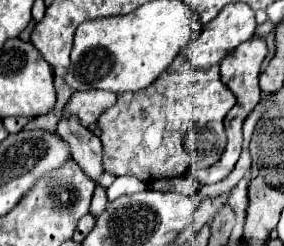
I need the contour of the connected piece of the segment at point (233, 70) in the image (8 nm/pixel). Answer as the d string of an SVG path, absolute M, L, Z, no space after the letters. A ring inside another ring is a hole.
M253 36L249 42L241 44L241 48L237 48L237 52L233 52L233 56L229 56L229 60L225 60L225 64L221 64L221 78L223 78L223 84L235 94L237 98L237 104L233 106L233 110L227 114L225 118L225 130L227 130L227 148L225 148L225 156L221 156L219 164L215 164L213 168L207 168L207 170L201 170L201 172L195 172L197 180L201 184L215 184L215 182L221 182L225 180L231 170L235 168L237 160L239 160L239 154L241 154L241 144L243 144L243 122L245 118L249 116L249 112L259 104L259 96L261 96L261 90L259 90L259 72L261 72L261 64L267 56L267 44L261 36Z

